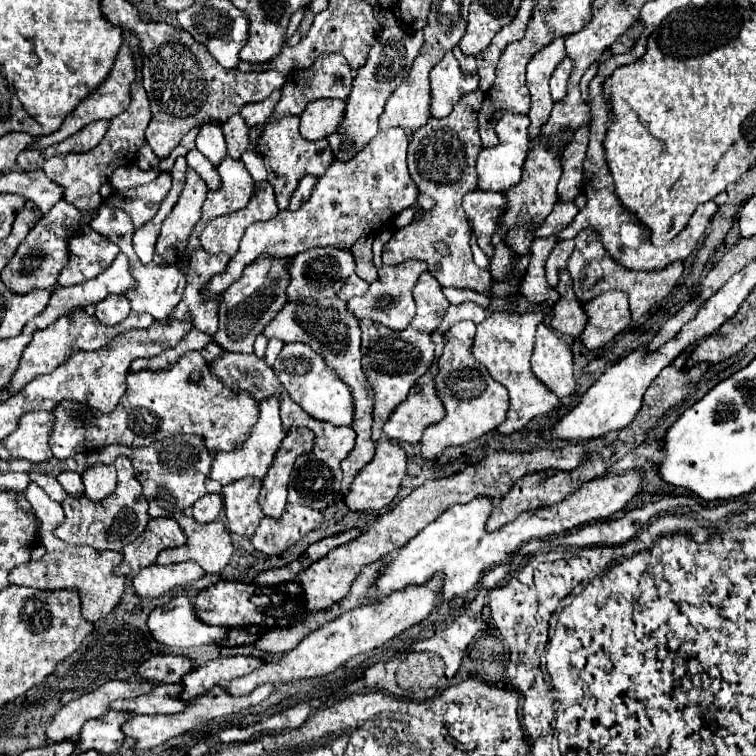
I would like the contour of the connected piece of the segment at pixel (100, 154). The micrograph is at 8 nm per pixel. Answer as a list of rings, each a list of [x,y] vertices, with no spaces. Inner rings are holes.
[[[134,82],[130,108],[126,108],[122,114],[118,114],[116,118],[110,120],[110,128],[108,128],[106,136],[102,138],[102,142],[96,148],[82,152],[82,154],[62,154],[62,156],[48,158],[42,166],[44,174],[64,190],[62,198],[68,204],[74,204],[78,210],[96,210],[102,204],[100,188],[110,182],[112,172],[122,164],[134,164],[136,152],[144,144],[144,130],[146,130],[150,118],[152,118],[152,114],[150,114],[146,90],[138,82]]]

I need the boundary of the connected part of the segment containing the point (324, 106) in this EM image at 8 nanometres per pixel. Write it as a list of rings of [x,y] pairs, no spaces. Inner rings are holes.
[[[314,100],[306,104],[306,110],[300,116],[302,138],[308,142],[328,138],[338,130],[344,112],[346,112],[344,100]]]

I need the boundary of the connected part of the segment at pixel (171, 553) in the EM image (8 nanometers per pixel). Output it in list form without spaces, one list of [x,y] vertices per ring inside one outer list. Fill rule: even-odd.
[[[176,516],[180,528],[184,528],[186,536],[188,536],[188,542],[180,548],[170,548],[170,550],[162,550],[160,556],[158,556],[158,564],[172,564],[172,562],[184,562],[184,560],[196,560],[208,574],[218,574],[228,562],[230,562],[230,556],[232,556],[232,538],[228,534],[228,530],[224,528],[224,524],[220,520],[212,520],[212,522],[196,522],[192,516]]]

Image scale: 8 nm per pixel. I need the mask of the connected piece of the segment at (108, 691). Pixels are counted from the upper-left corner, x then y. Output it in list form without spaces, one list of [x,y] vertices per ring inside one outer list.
[[[110,680],[102,684],[100,688],[70,700],[64,704],[54,716],[52,722],[48,724],[46,738],[52,742],[62,742],[62,740],[74,740],[78,736],[82,724],[90,718],[102,716],[102,712],[108,712],[110,702],[118,698],[136,698],[142,692],[150,692],[154,684],[150,682],[122,682],[122,680]]]

